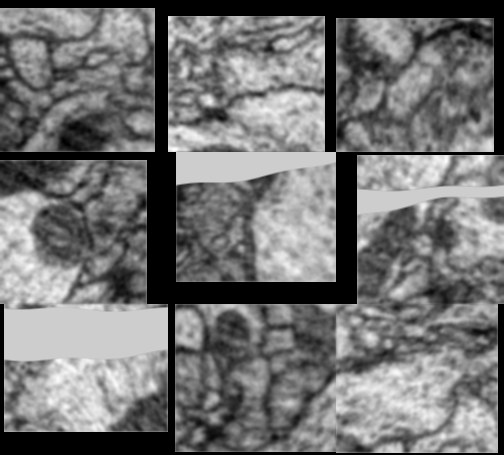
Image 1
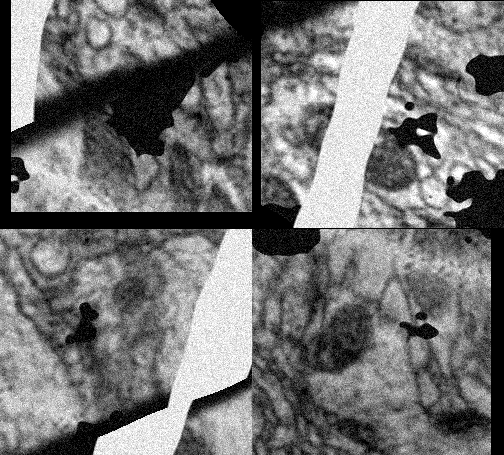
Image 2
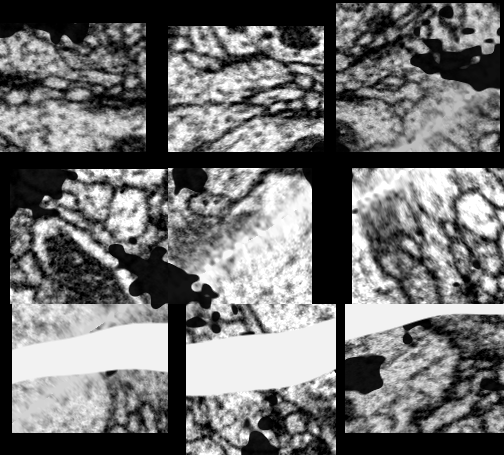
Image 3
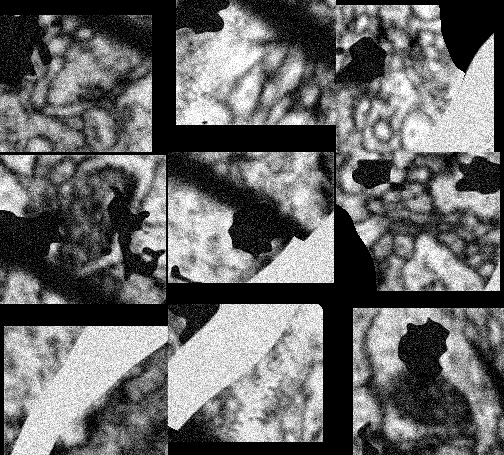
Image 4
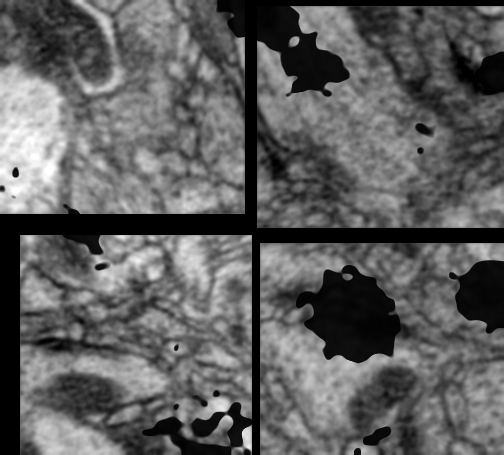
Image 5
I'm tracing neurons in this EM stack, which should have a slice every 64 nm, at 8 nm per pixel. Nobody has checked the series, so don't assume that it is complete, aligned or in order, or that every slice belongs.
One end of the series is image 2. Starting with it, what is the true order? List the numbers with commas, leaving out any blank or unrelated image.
2, 4, 5, 3, 1

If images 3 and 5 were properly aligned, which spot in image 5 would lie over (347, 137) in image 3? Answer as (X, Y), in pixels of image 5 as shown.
(100, 395)

